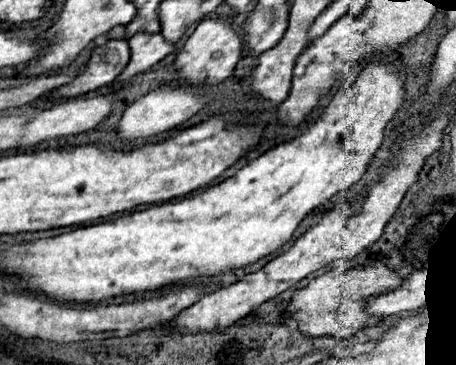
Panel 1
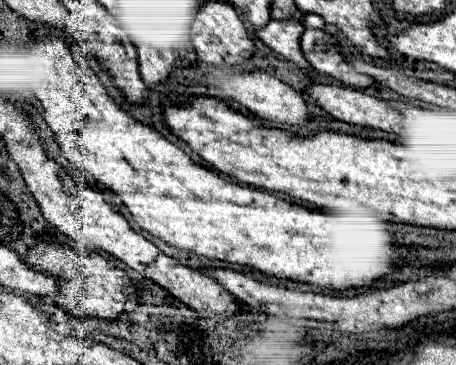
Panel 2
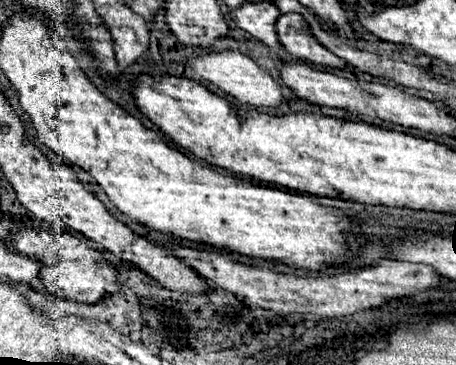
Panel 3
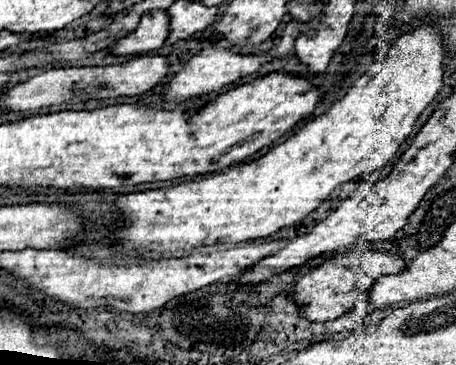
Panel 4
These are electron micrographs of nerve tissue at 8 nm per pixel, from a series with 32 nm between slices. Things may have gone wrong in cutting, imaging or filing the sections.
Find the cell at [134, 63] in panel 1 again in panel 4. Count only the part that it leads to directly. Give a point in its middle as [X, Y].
[187, 18]

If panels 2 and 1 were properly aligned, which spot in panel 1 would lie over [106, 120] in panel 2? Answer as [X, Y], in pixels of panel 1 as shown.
[321, 139]

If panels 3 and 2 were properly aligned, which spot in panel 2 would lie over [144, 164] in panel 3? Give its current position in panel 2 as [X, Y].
[167, 180]

